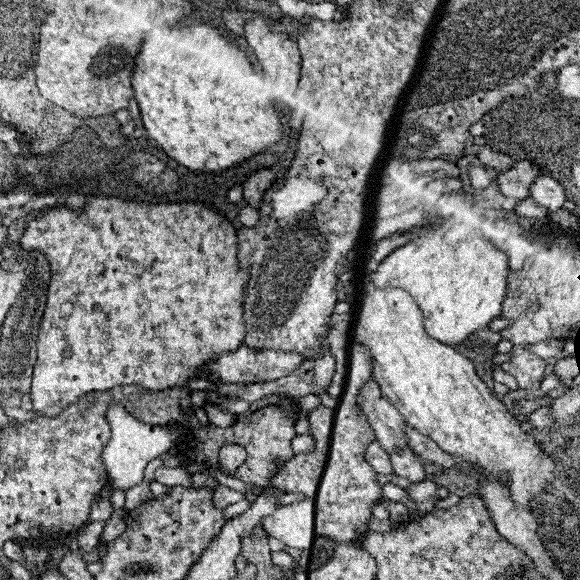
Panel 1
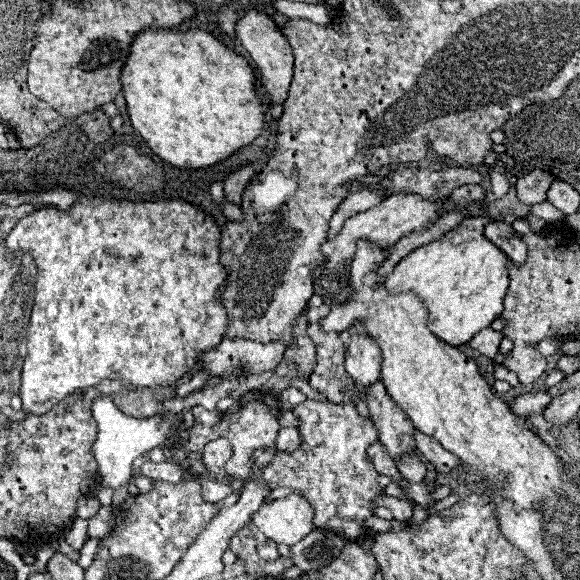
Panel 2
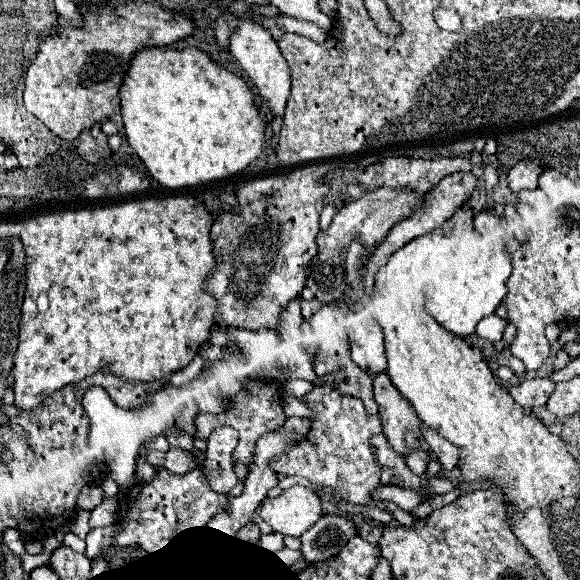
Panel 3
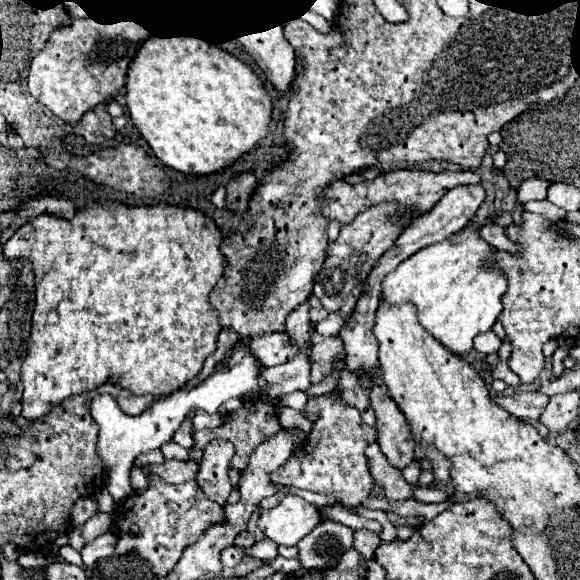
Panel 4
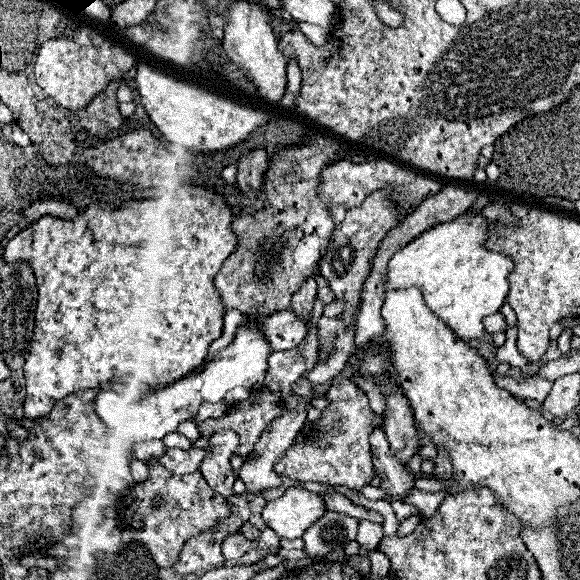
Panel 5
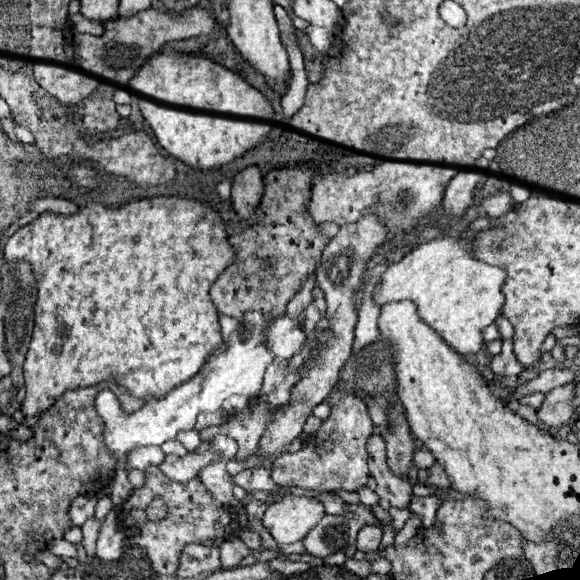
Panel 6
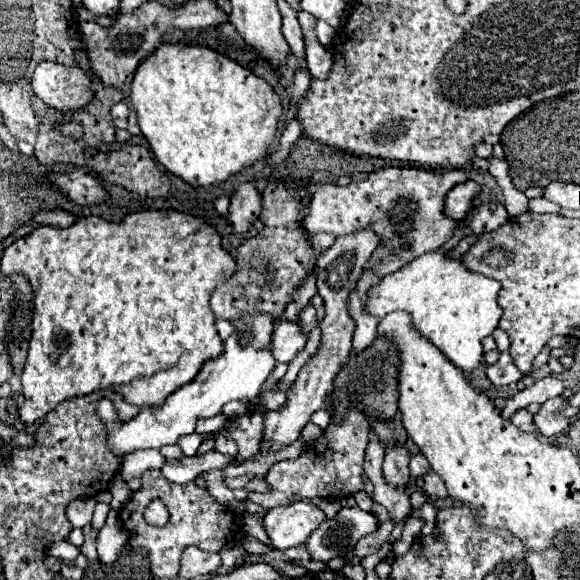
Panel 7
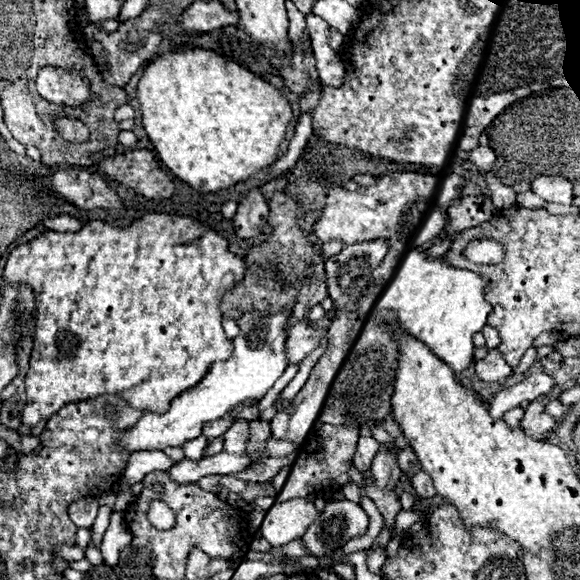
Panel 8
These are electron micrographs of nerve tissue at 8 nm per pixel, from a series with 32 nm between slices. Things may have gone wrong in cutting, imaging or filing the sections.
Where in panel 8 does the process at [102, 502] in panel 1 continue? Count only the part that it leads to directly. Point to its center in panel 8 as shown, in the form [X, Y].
[83, 513]

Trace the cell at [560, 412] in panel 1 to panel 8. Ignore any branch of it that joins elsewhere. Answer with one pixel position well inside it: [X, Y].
[536, 422]

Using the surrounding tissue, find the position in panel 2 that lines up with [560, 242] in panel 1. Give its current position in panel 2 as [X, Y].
[574, 246]

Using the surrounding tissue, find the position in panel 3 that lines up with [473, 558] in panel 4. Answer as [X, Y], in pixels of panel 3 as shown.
[479, 552]

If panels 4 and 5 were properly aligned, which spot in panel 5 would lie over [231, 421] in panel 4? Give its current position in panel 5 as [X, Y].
[235, 410]

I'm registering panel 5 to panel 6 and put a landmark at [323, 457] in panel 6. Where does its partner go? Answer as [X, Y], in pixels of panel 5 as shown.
[325, 451]

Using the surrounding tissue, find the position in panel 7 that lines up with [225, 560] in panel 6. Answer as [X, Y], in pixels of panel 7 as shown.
[224, 563]

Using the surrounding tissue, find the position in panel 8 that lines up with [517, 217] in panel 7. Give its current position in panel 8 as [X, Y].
[504, 211]

